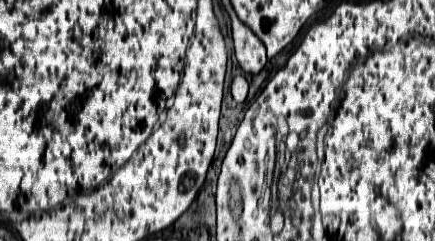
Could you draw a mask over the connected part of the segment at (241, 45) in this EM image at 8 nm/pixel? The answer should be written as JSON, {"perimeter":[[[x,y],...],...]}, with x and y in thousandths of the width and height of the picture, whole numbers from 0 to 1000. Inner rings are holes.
{"perimeter":[[[536,71],[536,178],[540,178],[540,237],[554,270],[554,286],[572,311],[591,311],[614,261],[609,187],[545,71]]]}

